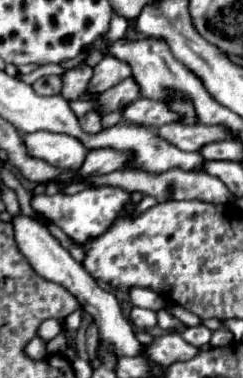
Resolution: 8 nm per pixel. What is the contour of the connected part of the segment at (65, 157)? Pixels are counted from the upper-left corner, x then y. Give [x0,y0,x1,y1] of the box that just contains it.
[21,131,87,169]

